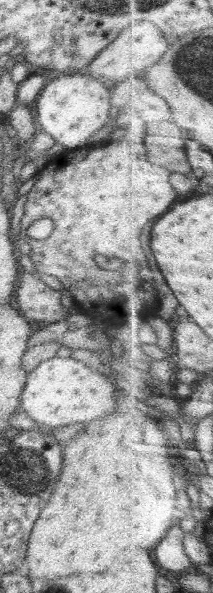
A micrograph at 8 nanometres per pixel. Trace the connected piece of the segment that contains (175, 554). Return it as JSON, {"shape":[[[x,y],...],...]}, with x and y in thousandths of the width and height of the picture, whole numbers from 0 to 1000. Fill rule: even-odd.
{"shape":[[[822,885],[737,922],[728,943],[775,960],[869,966],[906,954],[906,944],[878,934],[869,921],[878,899],[845,885]]]}

